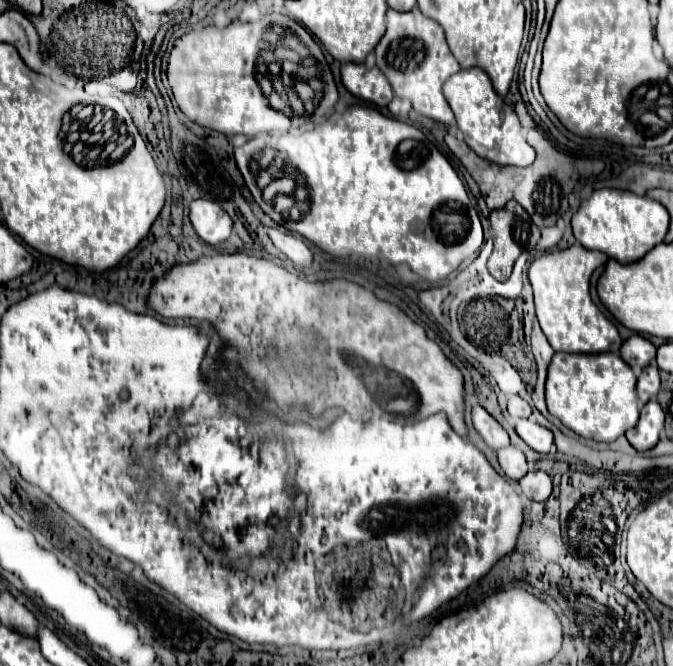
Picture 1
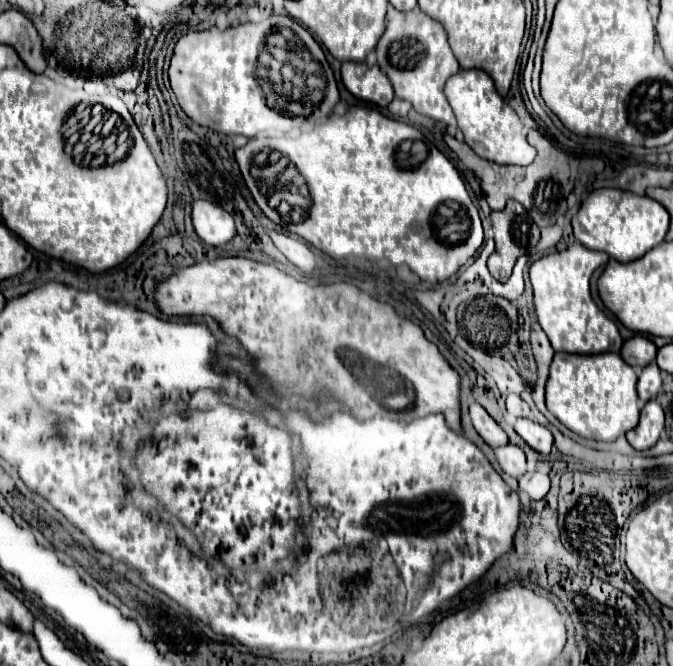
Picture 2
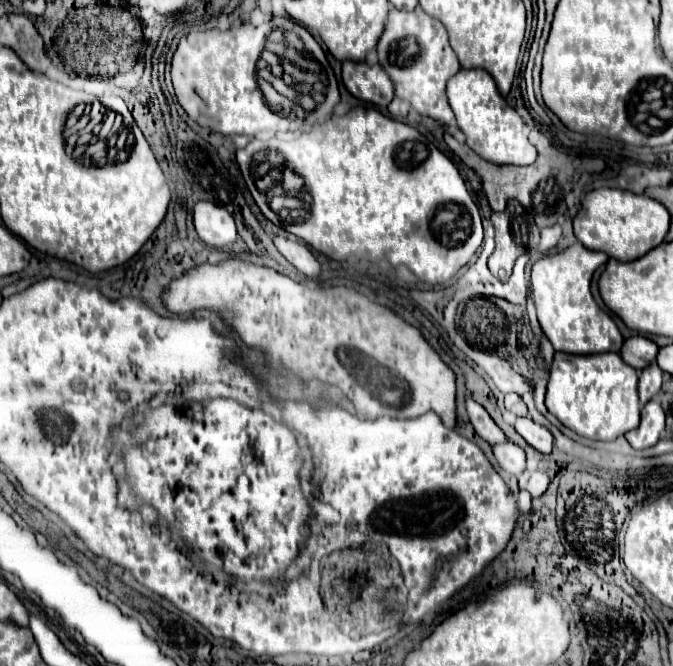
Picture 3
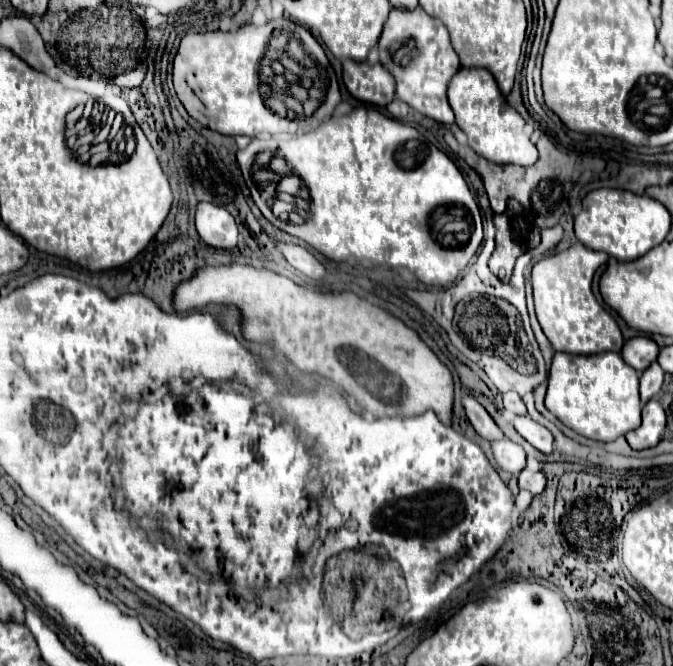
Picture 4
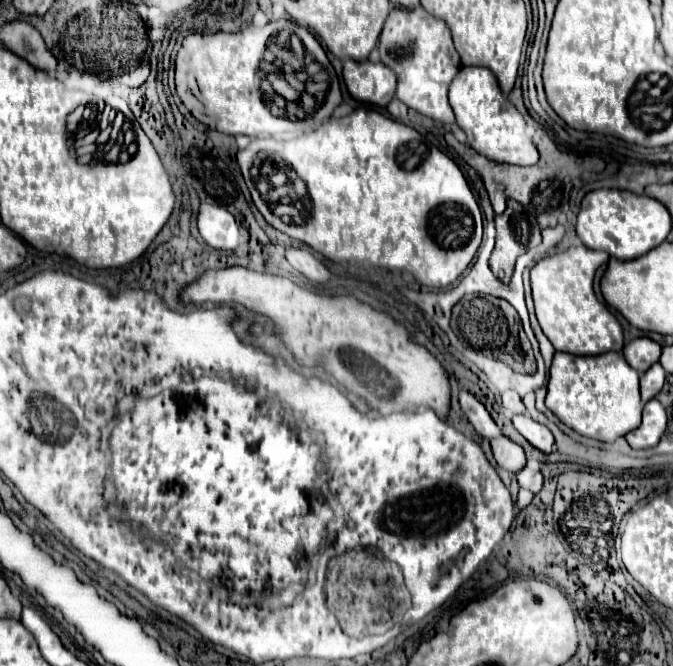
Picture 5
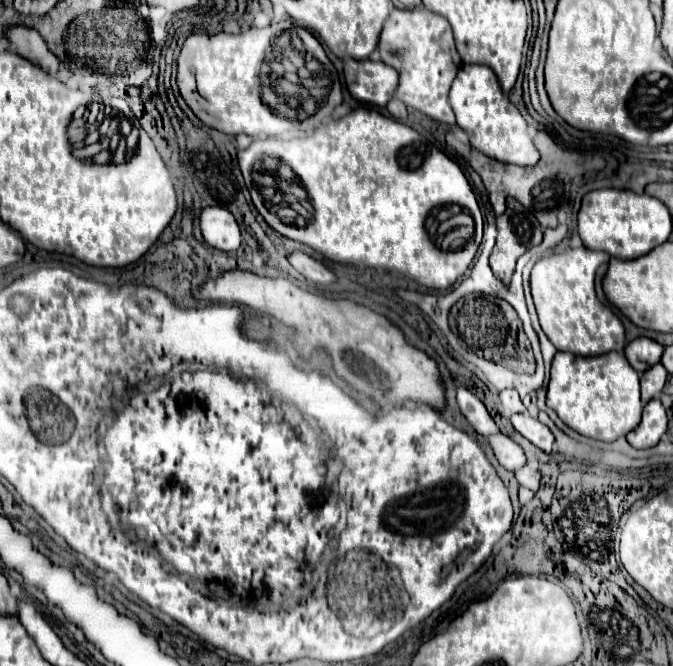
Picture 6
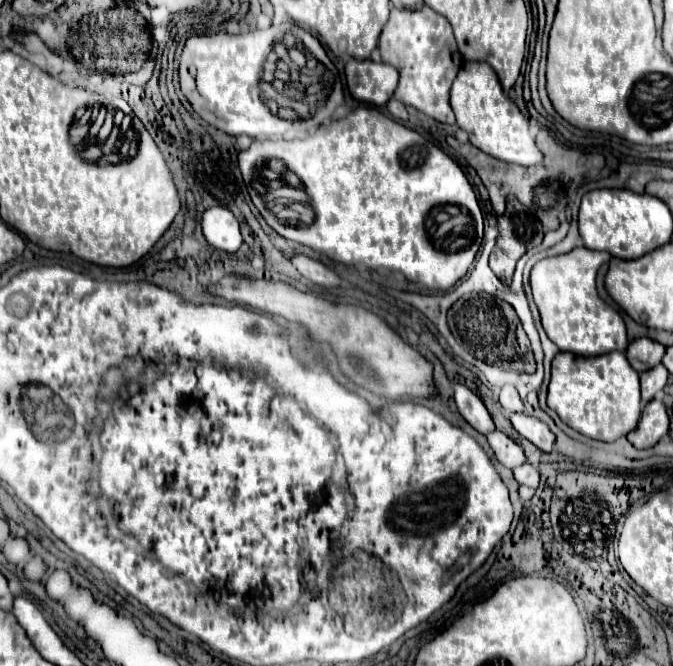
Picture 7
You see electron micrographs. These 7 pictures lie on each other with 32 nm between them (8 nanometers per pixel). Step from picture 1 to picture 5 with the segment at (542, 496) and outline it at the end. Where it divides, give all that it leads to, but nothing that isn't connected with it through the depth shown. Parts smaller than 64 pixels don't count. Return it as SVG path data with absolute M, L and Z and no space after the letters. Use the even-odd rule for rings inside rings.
M524 468L520 474L518 474L518 484L522 488L528 488L532 494L538 494L542 490L542 484L544 484L544 476L542 472L534 472L530 468Z

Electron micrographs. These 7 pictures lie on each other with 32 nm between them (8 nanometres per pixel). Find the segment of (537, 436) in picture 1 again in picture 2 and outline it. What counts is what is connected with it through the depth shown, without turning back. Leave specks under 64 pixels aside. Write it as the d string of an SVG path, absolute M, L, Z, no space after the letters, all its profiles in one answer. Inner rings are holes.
M520 418L520 420L514 424L514 430L516 430L516 432L522 436L522 440L524 440L530 448L534 448L536 452L540 452L540 454L550 454L554 438L552 438L552 432L550 432L548 428L540 426L538 422L532 422L532 420L528 420L528 418Z

